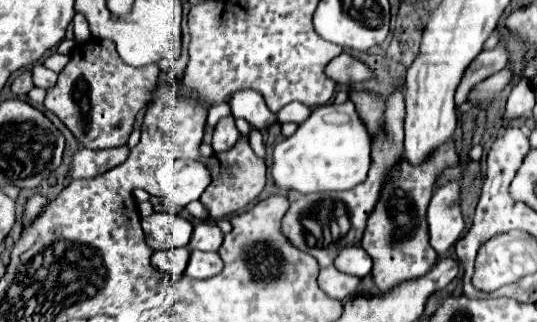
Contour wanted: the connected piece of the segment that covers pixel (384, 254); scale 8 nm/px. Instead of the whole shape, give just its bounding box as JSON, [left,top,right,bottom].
[362,141,458,291]

